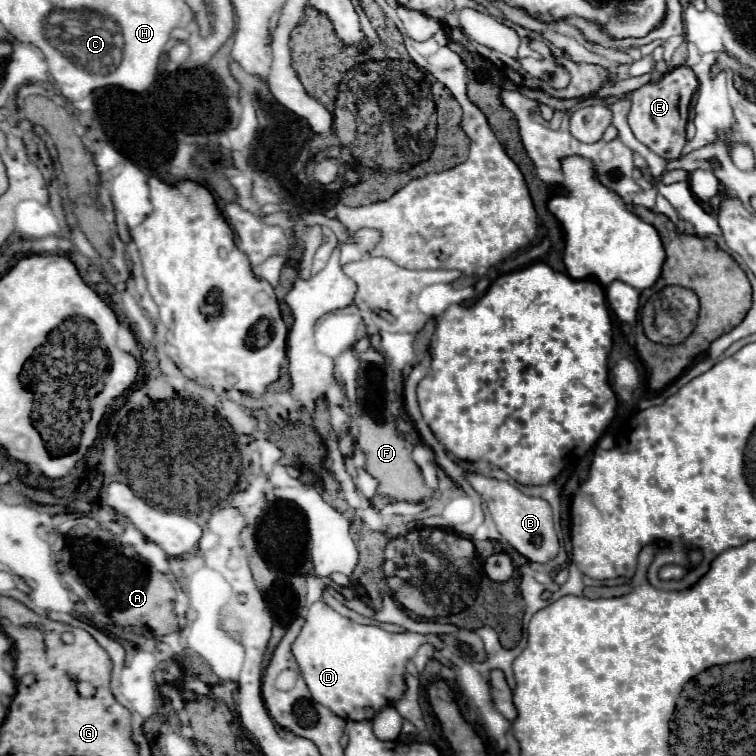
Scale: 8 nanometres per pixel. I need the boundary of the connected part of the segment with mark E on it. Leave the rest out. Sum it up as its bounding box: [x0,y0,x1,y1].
[628,66,700,160]

